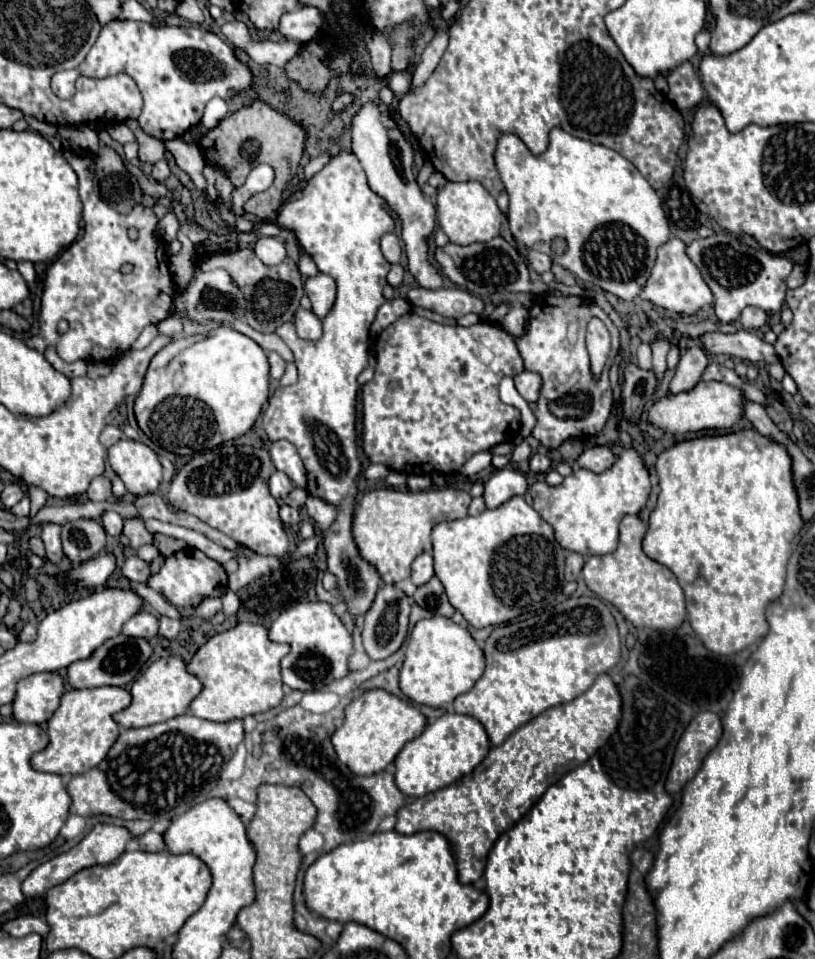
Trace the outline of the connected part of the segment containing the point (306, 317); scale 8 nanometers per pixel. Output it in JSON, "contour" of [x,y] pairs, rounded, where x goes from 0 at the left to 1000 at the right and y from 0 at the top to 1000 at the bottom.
{"contour":[[[367,322],[362,328],[362,341],[369,353],[389,356],[394,351],[394,333],[387,331],[382,324]]]}

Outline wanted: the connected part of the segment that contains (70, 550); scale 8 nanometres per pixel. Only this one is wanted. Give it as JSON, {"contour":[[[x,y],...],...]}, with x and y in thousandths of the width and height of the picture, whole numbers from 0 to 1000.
{"contour":[[[94,541],[77,547],[77,577],[90,589],[117,581],[129,570],[129,554],[114,541]]]}

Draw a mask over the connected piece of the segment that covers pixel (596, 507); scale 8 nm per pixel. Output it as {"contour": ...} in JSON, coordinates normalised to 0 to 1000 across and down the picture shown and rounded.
{"contour":[[[767,468],[752,487],[737,495],[706,485],[703,493],[686,508],[674,508],[669,502],[659,502],[652,508],[654,531],[679,550],[683,566],[715,581],[755,575],[764,537],[782,537],[791,529],[796,512],[796,491],[779,468]]]}

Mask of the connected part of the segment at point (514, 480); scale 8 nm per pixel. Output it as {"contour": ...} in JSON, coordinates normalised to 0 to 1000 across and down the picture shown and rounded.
{"contour":[[[612,489],[595,502],[595,525],[600,531],[607,531],[625,522],[632,516],[644,516],[647,499],[634,489]]]}

